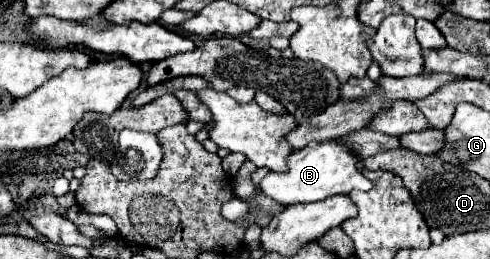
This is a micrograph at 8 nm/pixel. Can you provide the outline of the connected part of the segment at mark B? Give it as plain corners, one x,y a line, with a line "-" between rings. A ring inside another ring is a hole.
337,139
309,143
305,149
291,153
287,165
289,165
289,171
269,173
261,181
261,191
267,197
273,197
275,201
279,201
281,205
313,203
313,201
323,201
331,195
351,193
353,189
361,189
361,191
371,189
371,181
361,171
361,159

